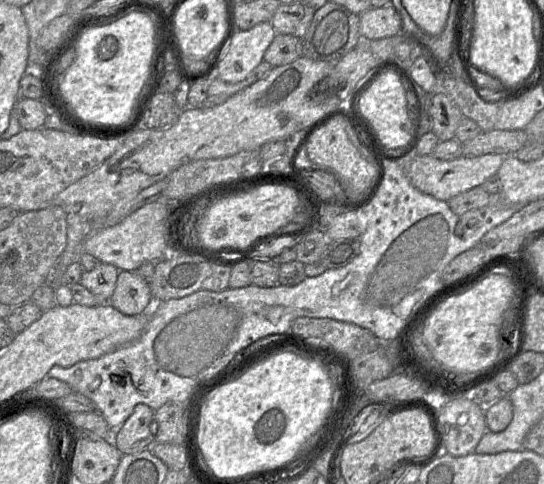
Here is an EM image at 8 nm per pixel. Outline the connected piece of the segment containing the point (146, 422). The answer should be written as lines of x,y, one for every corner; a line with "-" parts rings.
145,404
136,405
124,424
112,432
112,442
121,455
132,455
150,448
155,437
155,411

